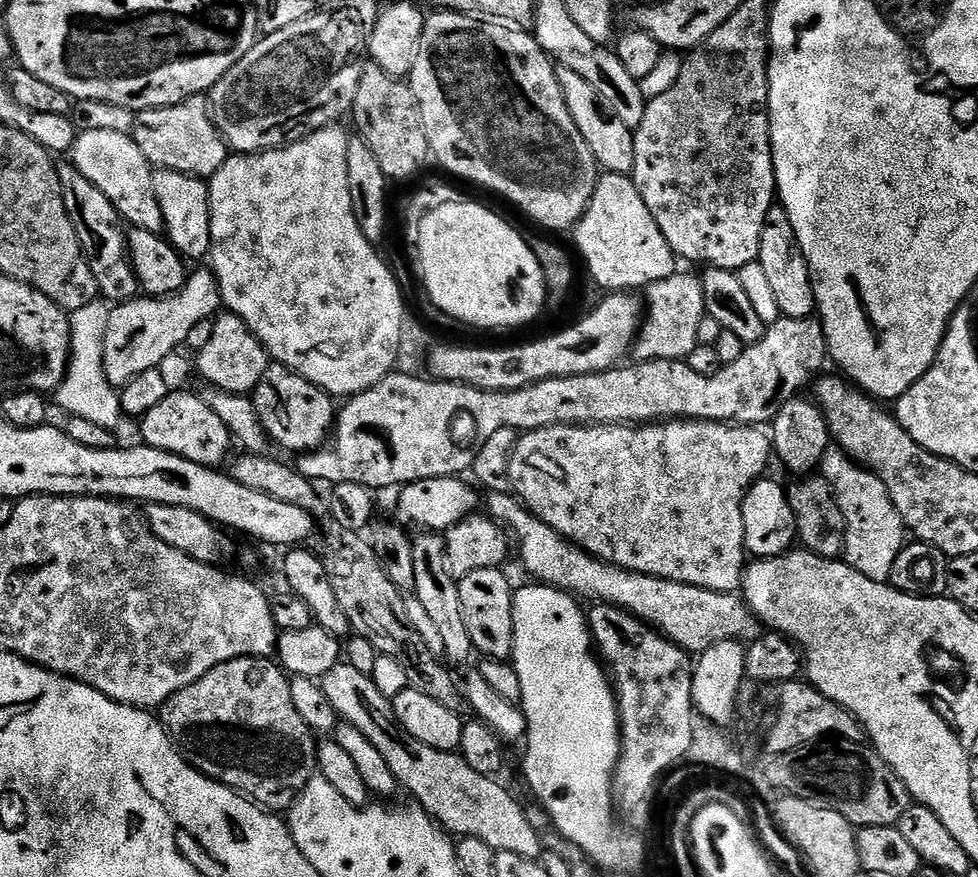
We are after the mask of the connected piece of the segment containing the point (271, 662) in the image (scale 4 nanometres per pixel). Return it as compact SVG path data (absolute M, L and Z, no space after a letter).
M243 656L230 662L222 662L222 666L214 666L214 670L210 670L210 674L202 674L202 678L198 678L198 682L194 682L190 686L186 686L182 690L175 692L159 709L158 719L163 724L164 729L168 731L168 735L171 736L173 744L187 757L192 767L197 768L203 776L213 775L212 755L216 755L224 763L224 773L219 773L218 776L221 784L225 784L228 788L233 788L235 792L240 793L242 796L247 796L249 800L259 804L261 808L280 814L291 808L294 801L296 801L296 795L312 781L312 777L317 771L316 746L318 740L306 726L306 722L302 722L301 716L298 715L298 710L294 707L294 701L290 695L291 685L292 681L288 673L280 667L275 659Z

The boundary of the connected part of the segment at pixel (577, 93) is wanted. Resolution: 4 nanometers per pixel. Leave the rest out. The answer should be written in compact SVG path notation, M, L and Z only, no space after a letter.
M559 66L555 69L554 80L558 85L559 95L564 98L566 110L570 110L570 118L574 118L574 126L578 126L578 134L586 138L586 146L590 146L590 154L594 154L597 164L608 174L628 174L634 166L634 130L618 118L618 113L610 107L610 102L582 78L570 66Z

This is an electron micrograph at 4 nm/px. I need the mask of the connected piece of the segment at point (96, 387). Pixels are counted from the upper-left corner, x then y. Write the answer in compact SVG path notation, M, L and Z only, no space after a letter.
M97 302L70 313L68 321L72 337L68 351L68 369L54 393L54 399L64 414L86 418L89 422L98 422L98 426L116 430L122 421L120 393L106 378L106 370L102 367L102 345L109 311L107 303Z

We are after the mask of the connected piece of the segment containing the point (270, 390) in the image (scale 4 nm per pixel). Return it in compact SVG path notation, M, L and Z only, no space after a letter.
M269 363L266 374L250 393L250 399L265 434L275 443L277 440L286 451L295 454L314 452L329 443L338 415L337 401L294 370Z

